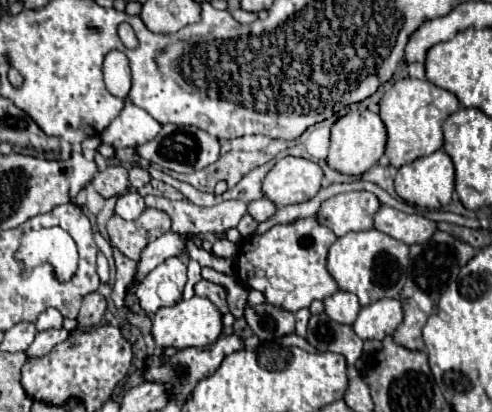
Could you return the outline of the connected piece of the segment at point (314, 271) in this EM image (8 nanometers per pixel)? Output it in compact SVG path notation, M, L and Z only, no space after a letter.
M316 216L296 220L288 226L274 226L260 236L242 242L236 256L236 276L248 288L264 294L266 302L282 310L298 312L314 300L324 300L338 292L338 284L326 270L328 248L336 242L332 230L320 226Z

